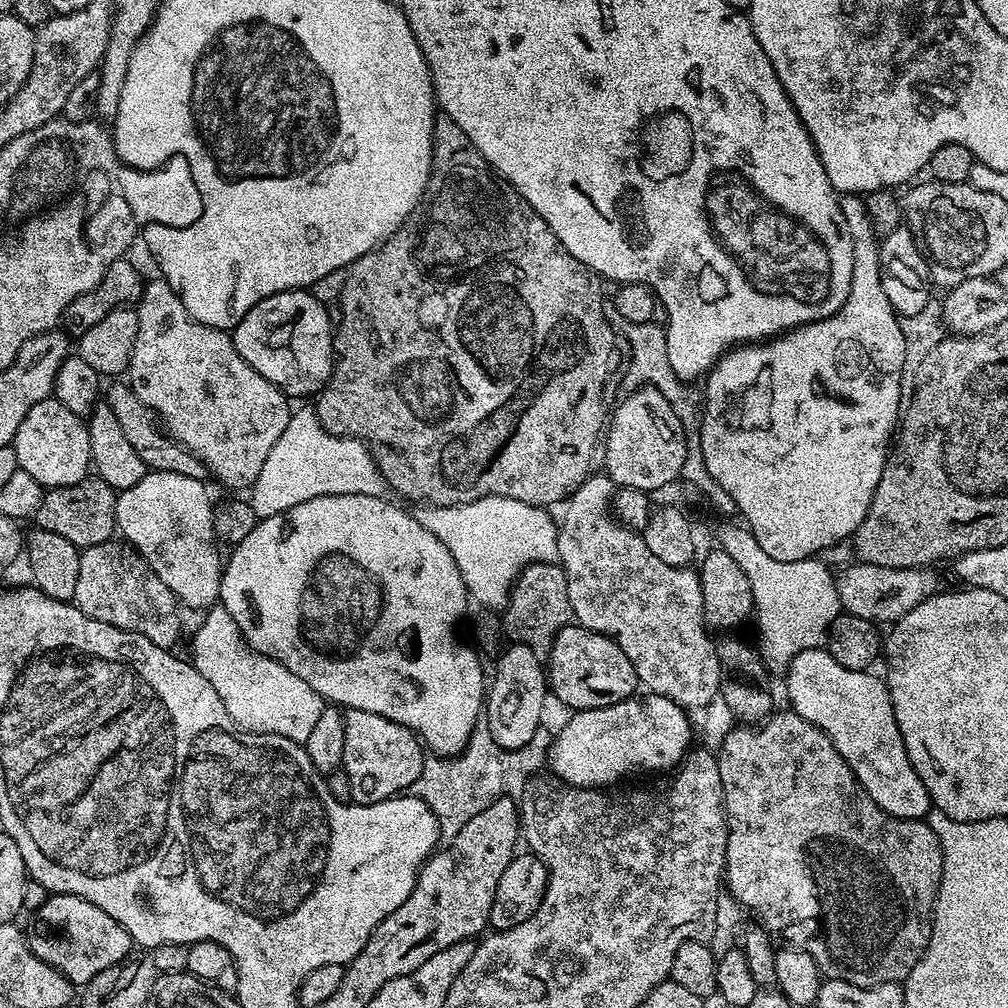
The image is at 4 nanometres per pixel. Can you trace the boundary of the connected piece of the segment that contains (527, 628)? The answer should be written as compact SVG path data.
M559 563L528 564L516 577L503 614L503 631L513 642L534 651L541 660L552 650L554 638L573 621L568 579Z

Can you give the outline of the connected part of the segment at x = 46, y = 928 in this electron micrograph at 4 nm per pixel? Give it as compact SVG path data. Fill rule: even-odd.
M49 895L36 912L31 913L32 925L26 928L30 950L42 962L58 970L74 986L83 986L93 980L102 970L110 970L122 958L133 951L130 934L106 910L98 910L94 902L77 896Z

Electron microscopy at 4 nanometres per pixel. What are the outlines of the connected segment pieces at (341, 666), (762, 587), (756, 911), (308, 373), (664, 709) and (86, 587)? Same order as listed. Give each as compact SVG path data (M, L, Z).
M338 494L337 496L323 496L310 498L310 502L302 502L285 512L273 516L263 517L242 538L240 544L231 549L232 557L227 557L220 573L219 603L238 622L244 640L255 652L279 660L290 674L298 674L302 682L307 682L325 701L347 710L370 710L370 714L382 714L382 718L390 718L402 726L406 726L420 737L421 741L435 755L442 757L457 756L465 746L472 731L478 727L482 709L486 704L486 676L480 665L481 657L477 649L463 648L456 637L456 623L464 612L464 607L470 604L467 588L462 582L462 574L446 546L424 525L423 519L411 516L404 508L391 504L384 496L370 494Z
M734 522L724 523L726 524L722 525L716 532L717 538L720 539L717 541L719 547L724 548L726 550L726 554L730 554L730 558L734 558L734 562L738 562L738 566L742 566L742 571L745 572L746 578L750 578L750 590L754 594L754 624L756 620L756 632L760 635L760 646L758 645L759 657L769 669L787 669L788 663L790 663L798 654L802 654L802 650L821 647L821 645L823 645L828 639L828 627L834 622L834 618L838 618L842 614L833 569L828 569L827 566L823 564L823 559L820 558L799 560L798 562L778 562L778 558L770 558L770 554L766 554L766 550L762 550L762 546L758 546L758 542L754 538L751 528L747 526L741 526L741 528L739 528L736 524L730 524Z
M773 711L763 723L756 726L733 726L726 734L716 757L718 774L722 774L722 798L724 817L728 823L724 880L726 892L736 899L744 910L753 912L755 919L773 937L781 936L784 942L802 949L820 968L821 977L850 982L854 986L869 988L886 982L902 982L914 970L922 958L932 933L932 909L936 907L936 895L944 869L944 855L938 834L924 820L903 820L886 814L866 794L850 766L838 754L834 742L818 726L806 722L797 712Z
M293 290L291 292L279 292L270 298L262 298L258 306L254 306L238 322L231 333L234 346L262 378L269 380L275 388L280 389L285 396L315 397L327 384L332 376L332 361L334 359L334 325L328 318L328 308L313 298L311 291Z
M644 694L641 700L629 698L611 704L605 708L581 708L573 711L572 716L555 733L552 747L546 757L551 775L562 784L571 784L573 788L599 788L612 786L615 780L623 778L627 772L641 768L644 772L664 772L675 769L680 761L688 755L692 740L694 724L688 721L689 713L679 708L670 698Z
M116 538L81 551L78 562L78 586L74 589L72 600L76 607L82 610L82 614L98 618L115 628L142 634L150 638L154 646L162 646L169 650L175 649L176 639L182 636L175 594L166 586L166 582L162 582L162 578L158 578L158 574L154 574L152 567L138 555L131 544L121 542Z

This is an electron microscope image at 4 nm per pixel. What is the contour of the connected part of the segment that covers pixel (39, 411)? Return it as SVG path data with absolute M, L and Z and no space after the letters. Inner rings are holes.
M54 398L38 402L38 406L30 409L30 414L22 418L22 426L18 426L18 434L11 446L18 454L20 468L26 470L26 474L38 478L45 489L77 484L89 475L92 468L87 423Z

